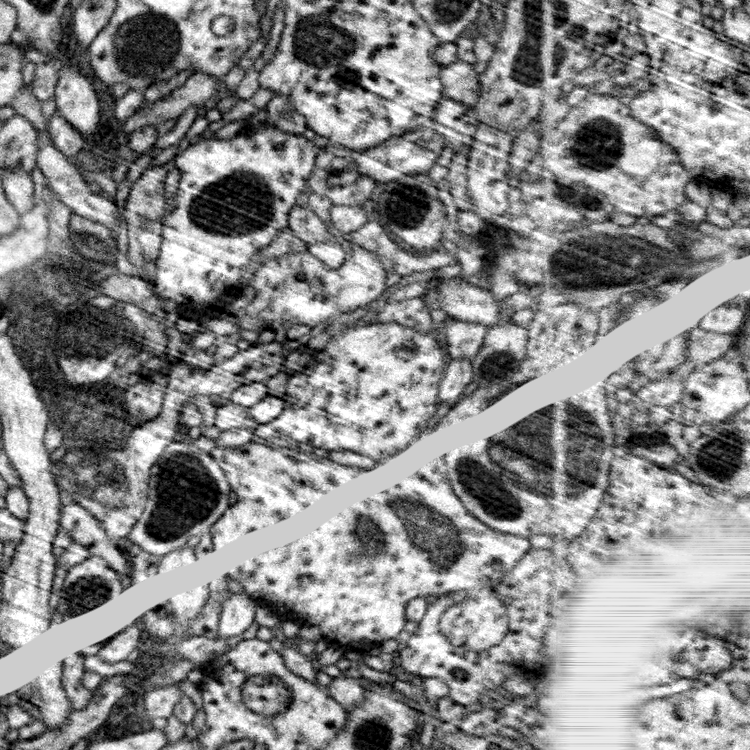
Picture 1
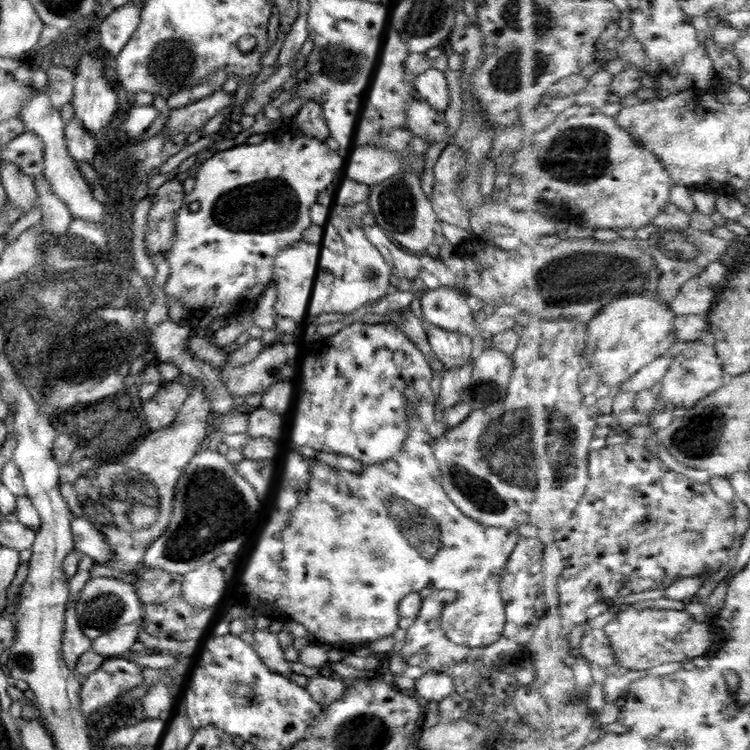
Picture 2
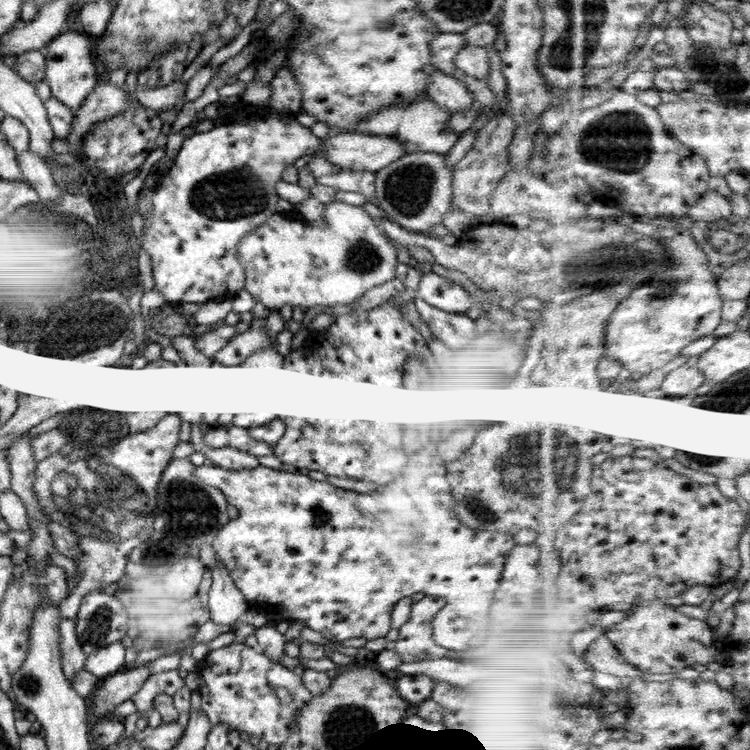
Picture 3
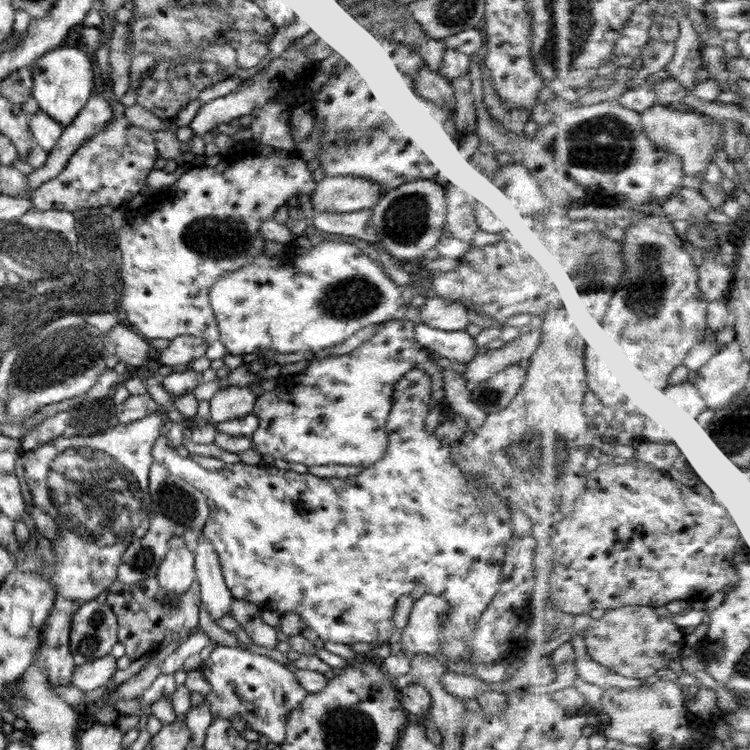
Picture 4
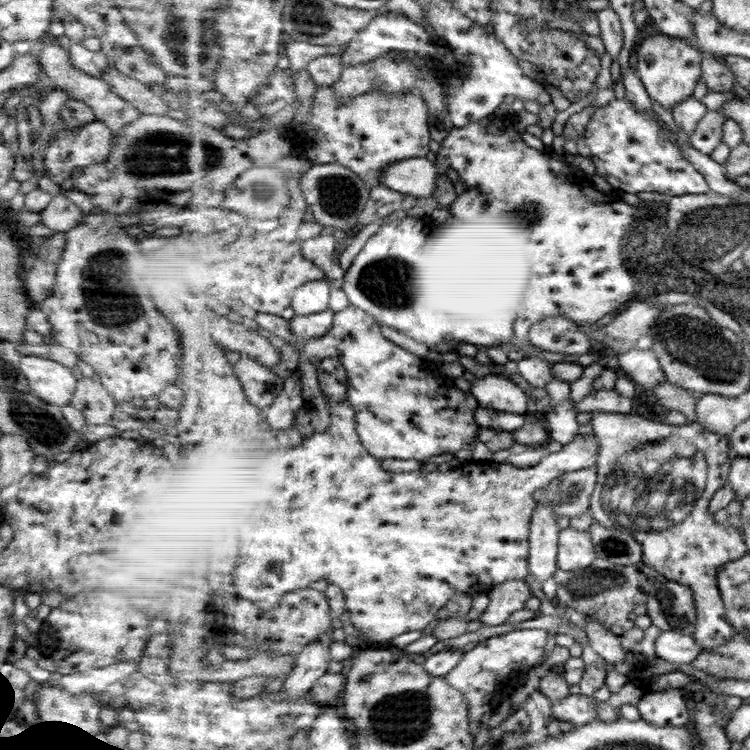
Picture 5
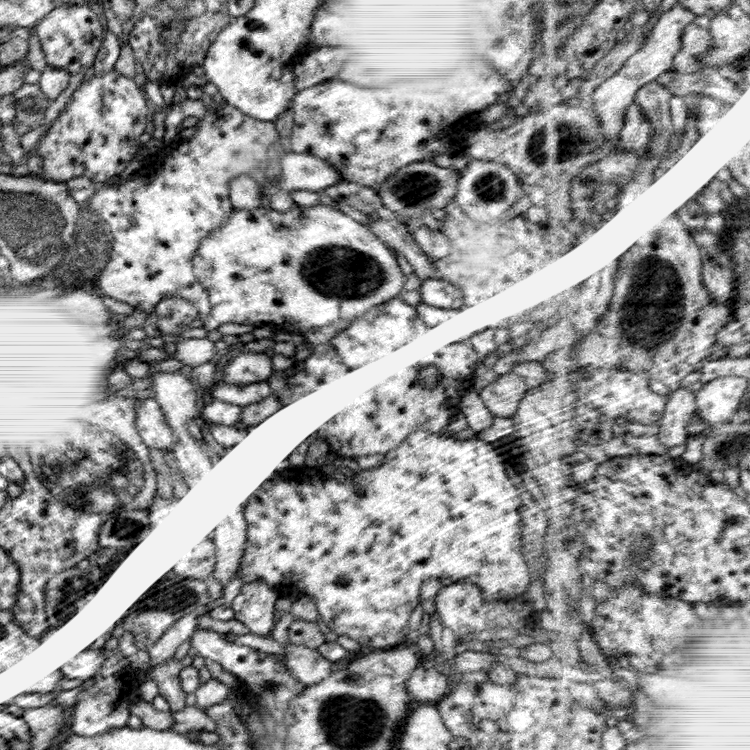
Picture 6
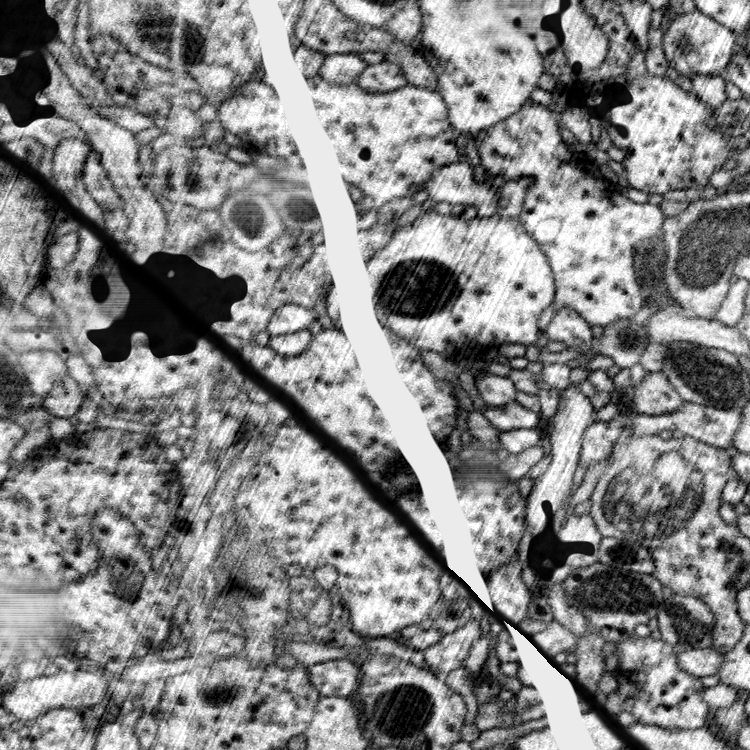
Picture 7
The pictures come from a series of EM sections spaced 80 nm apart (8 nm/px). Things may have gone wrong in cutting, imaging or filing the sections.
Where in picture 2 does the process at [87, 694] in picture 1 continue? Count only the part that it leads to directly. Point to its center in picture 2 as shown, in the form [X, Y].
[74, 642]

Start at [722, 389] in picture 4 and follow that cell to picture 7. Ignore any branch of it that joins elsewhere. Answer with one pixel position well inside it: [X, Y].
[43, 371]

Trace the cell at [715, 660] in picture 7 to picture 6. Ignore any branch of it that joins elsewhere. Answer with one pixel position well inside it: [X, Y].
[78, 665]

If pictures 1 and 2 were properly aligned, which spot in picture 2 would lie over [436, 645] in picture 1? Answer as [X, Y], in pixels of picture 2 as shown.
[435, 641]

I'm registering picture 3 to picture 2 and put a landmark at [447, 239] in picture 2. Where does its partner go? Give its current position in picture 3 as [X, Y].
[463, 223]

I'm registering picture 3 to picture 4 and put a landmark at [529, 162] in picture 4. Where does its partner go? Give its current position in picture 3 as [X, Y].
[537, 159]

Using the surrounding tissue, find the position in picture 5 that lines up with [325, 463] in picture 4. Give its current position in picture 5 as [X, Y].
[412, 459]

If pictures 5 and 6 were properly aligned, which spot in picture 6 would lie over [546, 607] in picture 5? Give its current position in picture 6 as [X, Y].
[218, 620]

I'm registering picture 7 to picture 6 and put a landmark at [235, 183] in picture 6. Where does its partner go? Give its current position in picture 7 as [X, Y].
[510, 195]

